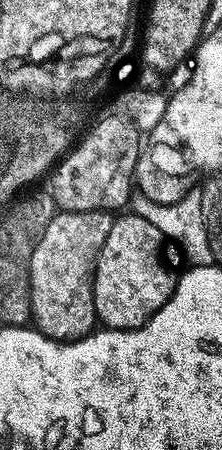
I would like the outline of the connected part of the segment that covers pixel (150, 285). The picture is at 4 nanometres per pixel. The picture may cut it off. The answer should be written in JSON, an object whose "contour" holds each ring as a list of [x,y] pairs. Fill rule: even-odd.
{"contour":[[[125,211],[114,220],[111,231],[103,243],[101,253],[97,257],[97,267],[93,271],[93,298],[98,322],[107,329],[138,329],[143,327],[161,310],[163,303],[171,299],[177,288],[175,273],[165,266],[161,258],[163,238],[155,223],[147,223],[138,213]]]}

